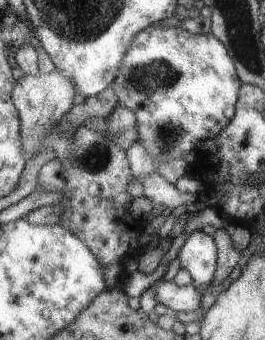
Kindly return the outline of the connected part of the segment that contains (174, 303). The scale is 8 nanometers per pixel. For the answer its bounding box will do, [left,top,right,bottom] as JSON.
[155,281,203,316]

